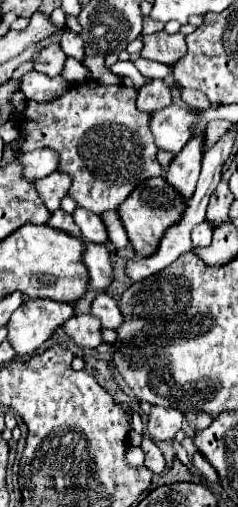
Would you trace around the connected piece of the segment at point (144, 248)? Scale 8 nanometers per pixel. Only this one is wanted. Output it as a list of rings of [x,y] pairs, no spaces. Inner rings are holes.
[[[152,177],[150,181],[144,181],[142,185],[138,185],[130,193],[130,197],[118,207],[120,219],[128,231],[130,245],[136,249],[140,257],[150,257],[150,253],[158,249],[158,239],[162,239],[162,233],[166,233],[166,229],[170,229],[174,221],[182,219],[186,203],[188,199],[182,199],[180,193],[172,185],[168,185],[164,177]]]

